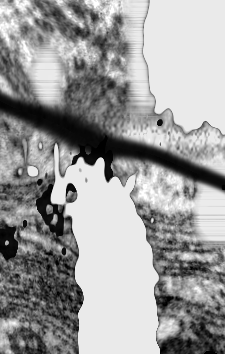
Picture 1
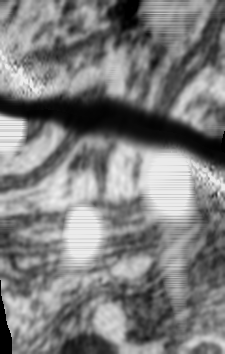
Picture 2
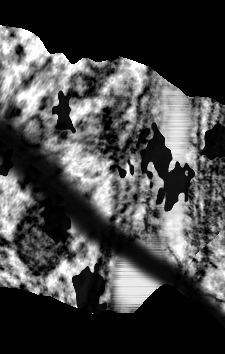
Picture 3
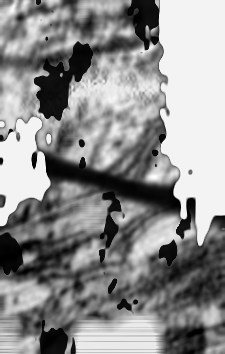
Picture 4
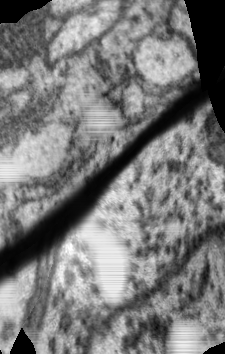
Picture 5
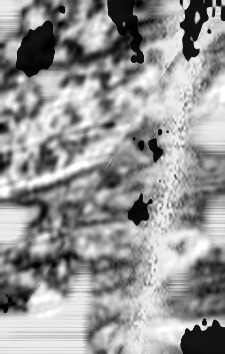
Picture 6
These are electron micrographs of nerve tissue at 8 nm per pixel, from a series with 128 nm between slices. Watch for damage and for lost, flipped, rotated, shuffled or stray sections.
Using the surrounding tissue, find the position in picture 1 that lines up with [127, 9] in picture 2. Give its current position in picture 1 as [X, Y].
[88, 24]

